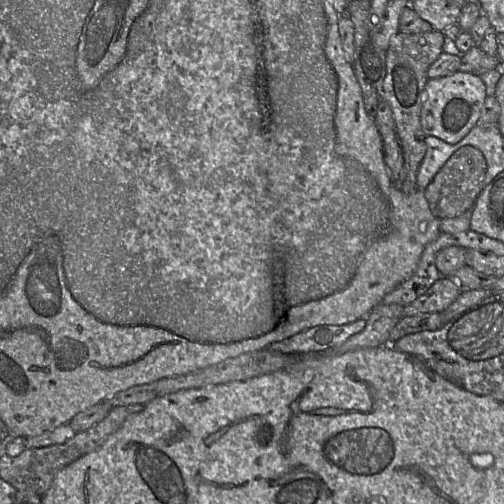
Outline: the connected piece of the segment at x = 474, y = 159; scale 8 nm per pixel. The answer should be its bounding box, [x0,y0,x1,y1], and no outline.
[424,145,487,220]

